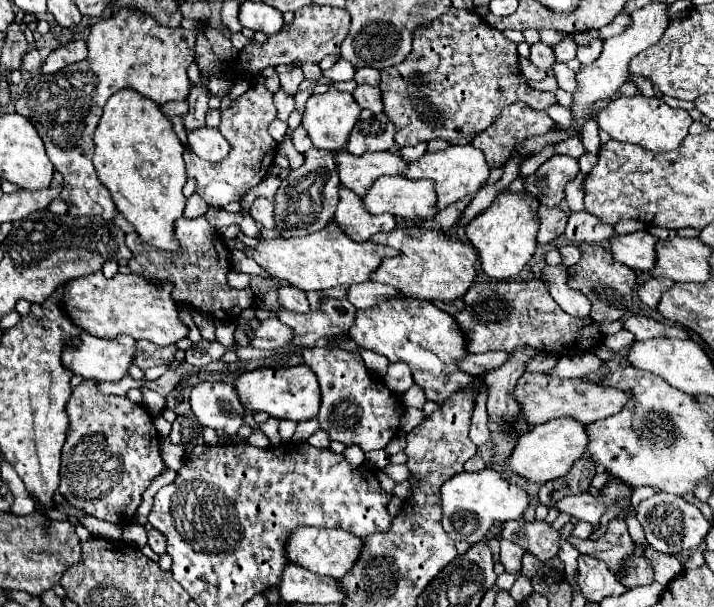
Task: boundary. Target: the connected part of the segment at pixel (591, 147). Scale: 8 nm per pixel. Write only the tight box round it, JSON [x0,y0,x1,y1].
[581,119,599,155]

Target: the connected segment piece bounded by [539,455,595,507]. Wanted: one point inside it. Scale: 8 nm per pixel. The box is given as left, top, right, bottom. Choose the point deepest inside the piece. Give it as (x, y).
(577, 480)

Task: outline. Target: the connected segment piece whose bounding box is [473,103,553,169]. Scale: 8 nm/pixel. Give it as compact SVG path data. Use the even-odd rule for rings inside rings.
M511 103L497 115L491 127L475 135L473 147L485 153L487 165L493 169L509 159L513 145L517 145L519 139L545 135L551 127L551 117L545 111L535 111L525 103Z

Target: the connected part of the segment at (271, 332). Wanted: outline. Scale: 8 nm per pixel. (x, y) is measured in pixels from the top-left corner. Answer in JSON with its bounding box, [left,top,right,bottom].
[249,317,293,349]

